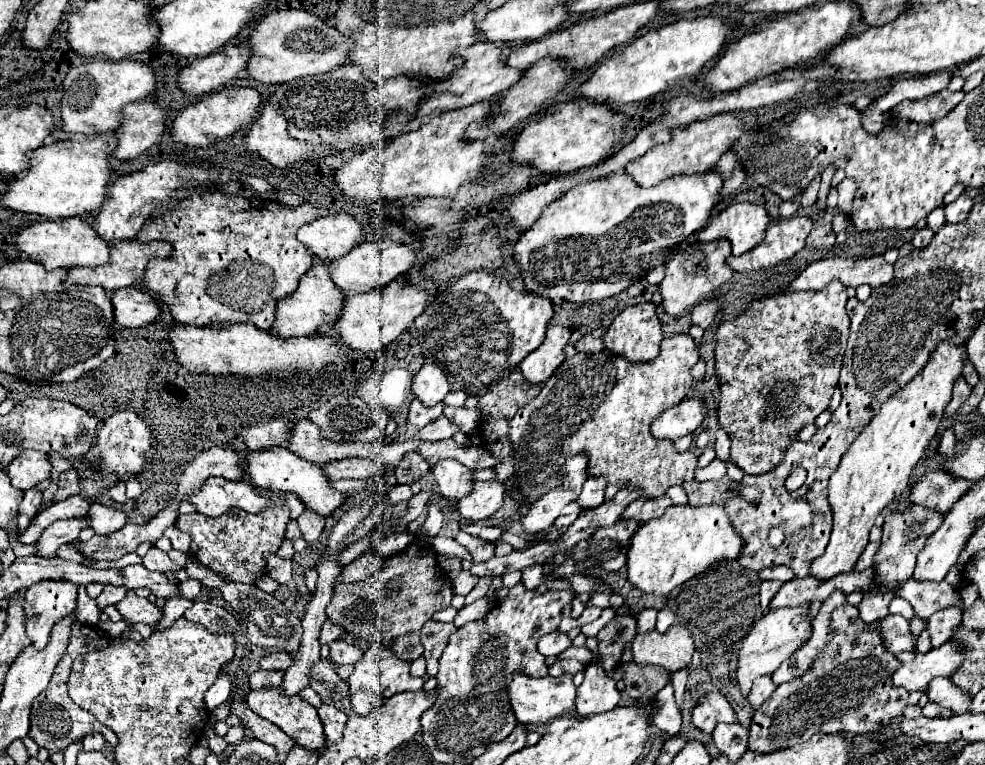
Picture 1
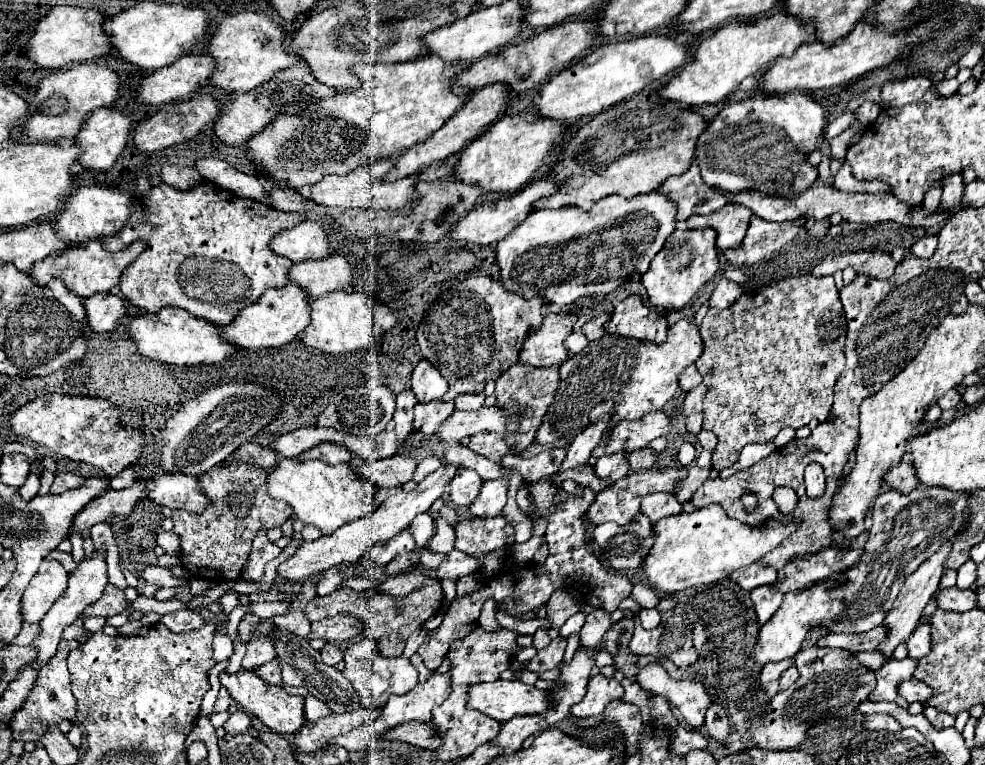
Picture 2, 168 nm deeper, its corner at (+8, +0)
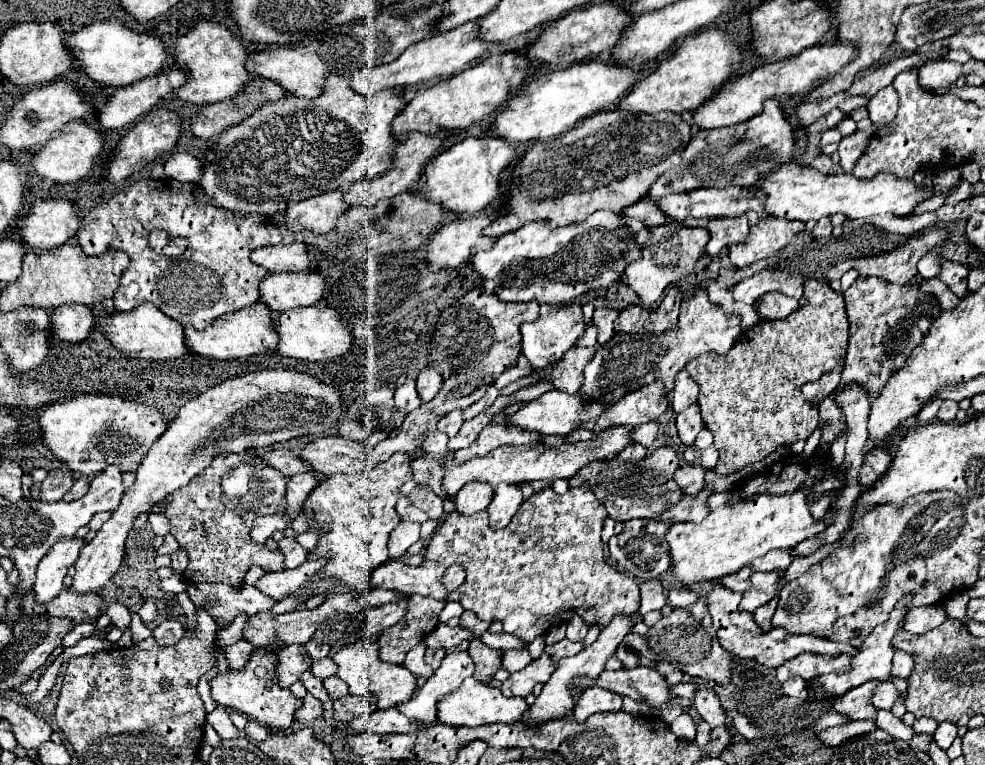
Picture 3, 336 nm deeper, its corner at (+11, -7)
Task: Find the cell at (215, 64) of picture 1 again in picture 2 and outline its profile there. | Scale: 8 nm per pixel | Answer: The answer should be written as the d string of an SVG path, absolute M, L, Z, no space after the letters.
M186 54L178 58L172 66L164 66L146 76L136 88L136 100L140 104L164 104L184 100L194 90L202 88L212 72L214 62L210 56Z

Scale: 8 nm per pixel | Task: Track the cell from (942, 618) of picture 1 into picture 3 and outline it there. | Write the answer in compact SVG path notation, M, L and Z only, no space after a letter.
M897 651L893 657L893 669L891 675L895 677L909 677L913 671L913 657L907 651Z

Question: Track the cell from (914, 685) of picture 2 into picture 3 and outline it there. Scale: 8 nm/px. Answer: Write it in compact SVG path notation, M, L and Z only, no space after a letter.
M885 681L883 685L877 685L877 693L873 695L873 705L877 705L877 709L891 709L897 699L899 699L897 687L891 681Z

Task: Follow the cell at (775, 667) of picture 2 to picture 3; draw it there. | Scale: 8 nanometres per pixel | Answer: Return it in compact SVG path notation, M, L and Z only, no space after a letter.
M801 653L799 657L785 661L785 665L777 667L777 681L783 683L789 677L801 677L805 681L811 681L815 677L841 671L849 667L851 657L849 655L835 655L835 657L817 657L813 653Z

